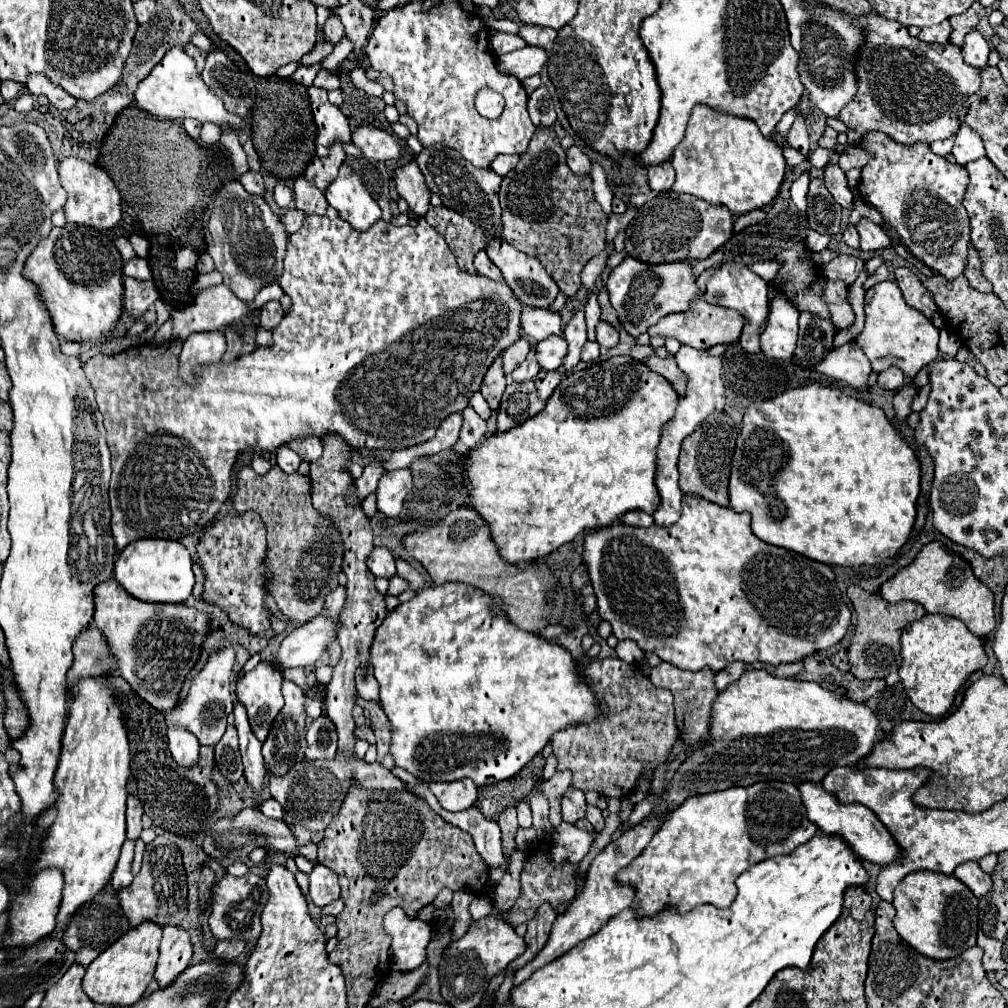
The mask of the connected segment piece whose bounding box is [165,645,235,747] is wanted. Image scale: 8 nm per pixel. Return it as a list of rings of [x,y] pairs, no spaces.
[[[227,645],[225,649],[213,653],[209,657],[207,665],[203,667],[203,671],[193,681],[185,703],[179,703],[175,709],[167,711],[165,721],[191,731],[199,739],[201,745],[215,747],[227,729],[227,717],[233,711],[233,701],[231,701],[231,675],[233,675],[231,669],[233,669],[233,663],[235,663],[233,647]]]

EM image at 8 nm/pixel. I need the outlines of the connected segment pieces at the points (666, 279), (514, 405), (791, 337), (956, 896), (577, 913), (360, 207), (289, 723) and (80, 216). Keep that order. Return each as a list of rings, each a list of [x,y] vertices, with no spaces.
[[[627,255],[611,271],[611,275],[605,283],[607,293],[609,293],[609,301],[611,301],[613,309],[617,311],[621,327],[631,337],[639,337],[641,333],[647,333],[647,329],[651,325],[655,325],[661,317],[687,309],[691,299],[695,299],[699,295],[697,285],[695,285],[695,277],[691,275],[691,269],[693,269],[691,261],[645,265],[645,263]]]
[[[533,381],[509,383],[503,393],[499,411],[497,411],[497,427],[499,427],[499,431],[507,431],[507,429],[531,419],[543,407],[545,407],[545,403],[539,399]]]
[[[783,293],[773,299],[767,327],[761,335],[761,351],[771,359],[791,359],[797,343],[799,311]]]
[[[915,871],[909,873],[895,889],[893,907],[897,909],[897,915],[893,919],[893,925],[897,933],[919,953],[931,959],[953,959],[961,955],[965,949],[975,945],[977,939],[977,923],[979,923],[979,911],[977,911],[977,897],[953,875],[941,875],[933,871]]]
[[[655,817],[655,819],[649,819],[649,821],[643,821],[641,825],[629,829],[627,833],[623,833],[621,837],[617,837],[615,841],[611,841],[591,863],[589,871],[587,871],[587,879],[585,879],[585,885],[583,885],[583,891],[573,899],[573,903],[567,907],[565,913],[561,913],[557,919],[555,919],[555,925],[551,929],[551,937],[547,941],[547,945],[523,967],[515,973],[513,977],[513,987],[521,985],[523,981],[527,981],[537,969],[541,969],[543,965],[555,961],[557,957],[565,955],[567,951],[571,951],[575,945],[579,945],[581,941],[585,941],[587,937],[591,937],[593,933],[597,933],[609,919],[613,919],[615,915],[619,915],[623,909],[631,907],[633,903],[633,897],[635,897],[635,891],[631,887],[625,887],[625,885],[617,885],[615,883],[615,873],[623,867],[627,867],[635,857],[641,855],[641,851],[647,847],[647,843],[651,841],[651,837],[655,835],[655,831],[659,829],[659,825],[663,823],[661,817]]]
[[[347,163],[339,167],[337,177],[331,181],[331,185],[327,185],[325,197],[327,203],[337,209],[339,217],[357,231],[365,231],[381,219],[377,201],[369,195],[359,175]]]
[[[283,681],[281,687],[283,699],[285,699],[285,707],[279,711],[279,715],[275,717],[269,737],[263,743],[263,757],[267,763],[267,771],[273,775],[281,775],[287,773],[287,769],[291,769],[297,761],[303,761],[303,751],[305,751],[305,693],[299,685],[295,685],[293,681]]]
[[[67,157],[57,165],[59,179],[63,189],[67,191],[65,217],[71,223],[89,225],[95,229],[111,229],[121,219],[121,195],[113,183],[113,179],[105,173],[105,169],[91,165],[77,157]]]

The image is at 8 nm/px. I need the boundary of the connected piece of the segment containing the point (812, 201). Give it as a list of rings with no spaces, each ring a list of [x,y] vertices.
[[[811,179],[807,195],[807,221],[817,233],[837,235],[841,221],[841,205],[835,203],[821,179]]]

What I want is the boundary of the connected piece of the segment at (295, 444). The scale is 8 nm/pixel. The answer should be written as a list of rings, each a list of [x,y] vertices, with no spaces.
[[[303,437],[303,439],[295,439],[289,443],[289,447],[301,457],[301,461],[313,463],[321,457],[323,453],[323,445],[317,437]]]

